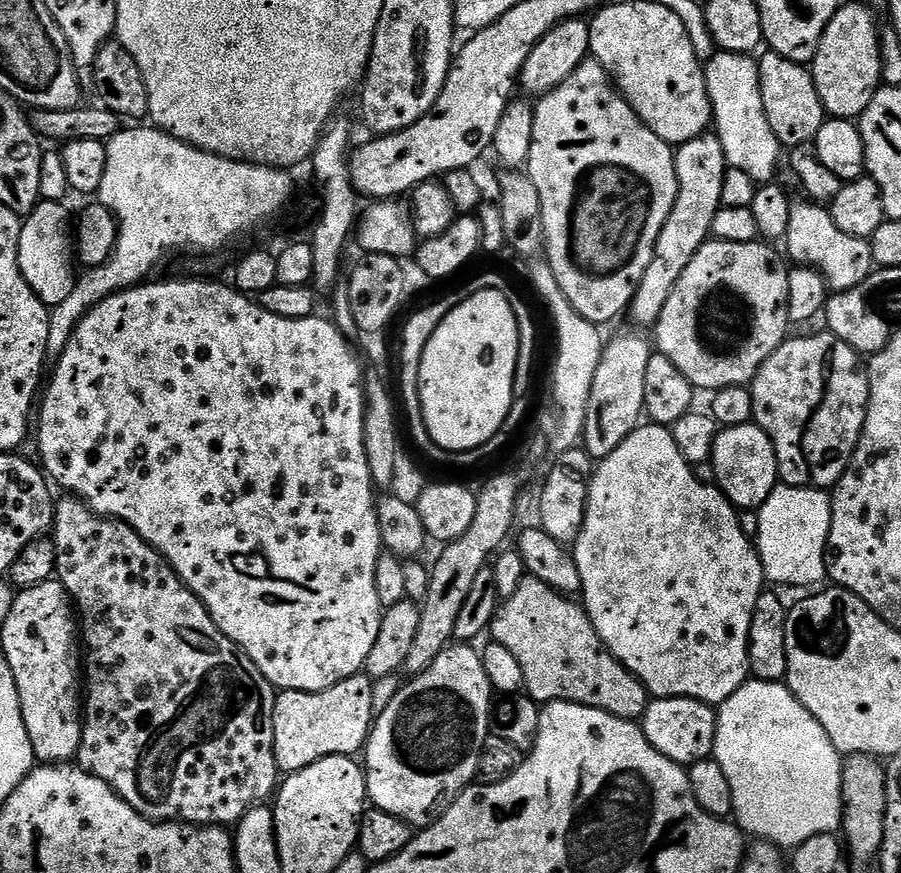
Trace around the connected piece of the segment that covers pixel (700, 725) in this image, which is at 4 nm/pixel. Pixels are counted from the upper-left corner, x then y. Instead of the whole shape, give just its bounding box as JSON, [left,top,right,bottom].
[642,696,717,766]

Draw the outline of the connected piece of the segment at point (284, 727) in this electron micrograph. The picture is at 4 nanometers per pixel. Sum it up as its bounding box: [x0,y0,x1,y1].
[274,674,374,773]

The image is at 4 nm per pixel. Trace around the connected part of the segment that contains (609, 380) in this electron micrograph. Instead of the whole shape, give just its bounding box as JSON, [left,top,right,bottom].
[582,334,651,461]

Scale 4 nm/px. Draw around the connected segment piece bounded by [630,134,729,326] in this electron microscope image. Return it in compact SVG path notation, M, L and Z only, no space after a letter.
M705 134L679 145L674 155L678 174L676 201L670 210L670 218L666 218L666 226L662 226L662 234L658 234L654 258L650 266L646 266L646 274L642 274L642 282L630 305L630 316L632 312L638 323L648 326L655 325L660 319L678 278L682 278L682 270L690 266L690 258L694 258L712 236L712 223L722 207L722 182L729 169L722 142L714 134Z

